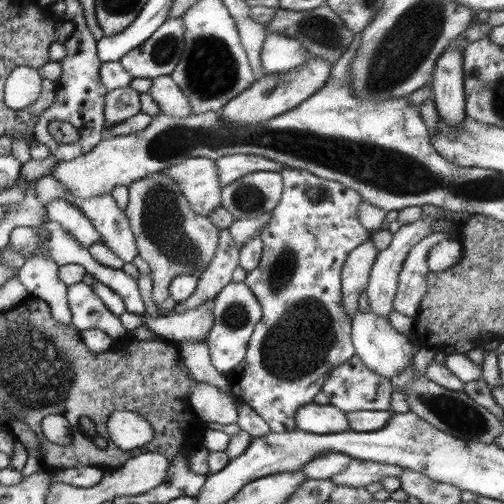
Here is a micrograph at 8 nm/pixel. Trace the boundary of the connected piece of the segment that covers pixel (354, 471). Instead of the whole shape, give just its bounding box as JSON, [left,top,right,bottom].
[329,459,403,487]

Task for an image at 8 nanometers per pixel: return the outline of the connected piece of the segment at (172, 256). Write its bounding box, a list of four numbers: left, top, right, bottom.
[125,172,219,316]

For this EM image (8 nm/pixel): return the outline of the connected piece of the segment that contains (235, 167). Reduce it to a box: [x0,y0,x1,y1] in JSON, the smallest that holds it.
[214,154,283,188]

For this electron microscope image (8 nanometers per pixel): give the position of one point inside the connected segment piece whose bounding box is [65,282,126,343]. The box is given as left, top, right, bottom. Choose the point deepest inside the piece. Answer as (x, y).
(87, 312)

